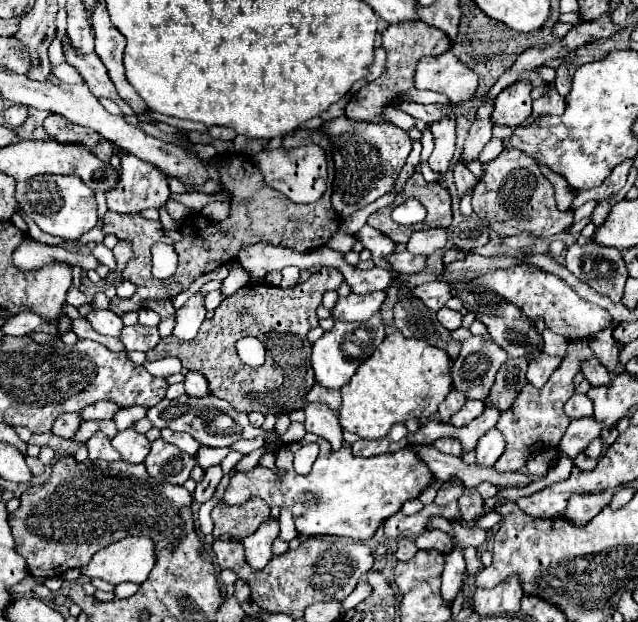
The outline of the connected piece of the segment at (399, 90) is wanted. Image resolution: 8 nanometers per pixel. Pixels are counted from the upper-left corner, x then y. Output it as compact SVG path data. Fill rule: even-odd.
M407 21L407 23L399 23L399 25L389 25L385 29L383 47L387 51L387 67L385 67L385 71L379 79L361 87L357 91L357 95L349 101L349 105L345 107L345 115L349 119L385 123L381 113L389 105L399 101L401 95L405 95L409 89L415 87L413 77L415 77L415 65L419 63L419 59L427 57L427 55L439 55L439 53L449 51L451 49L451 39L447 39L447 35L441 29L433 29L431 25L427 25L423 21Z

